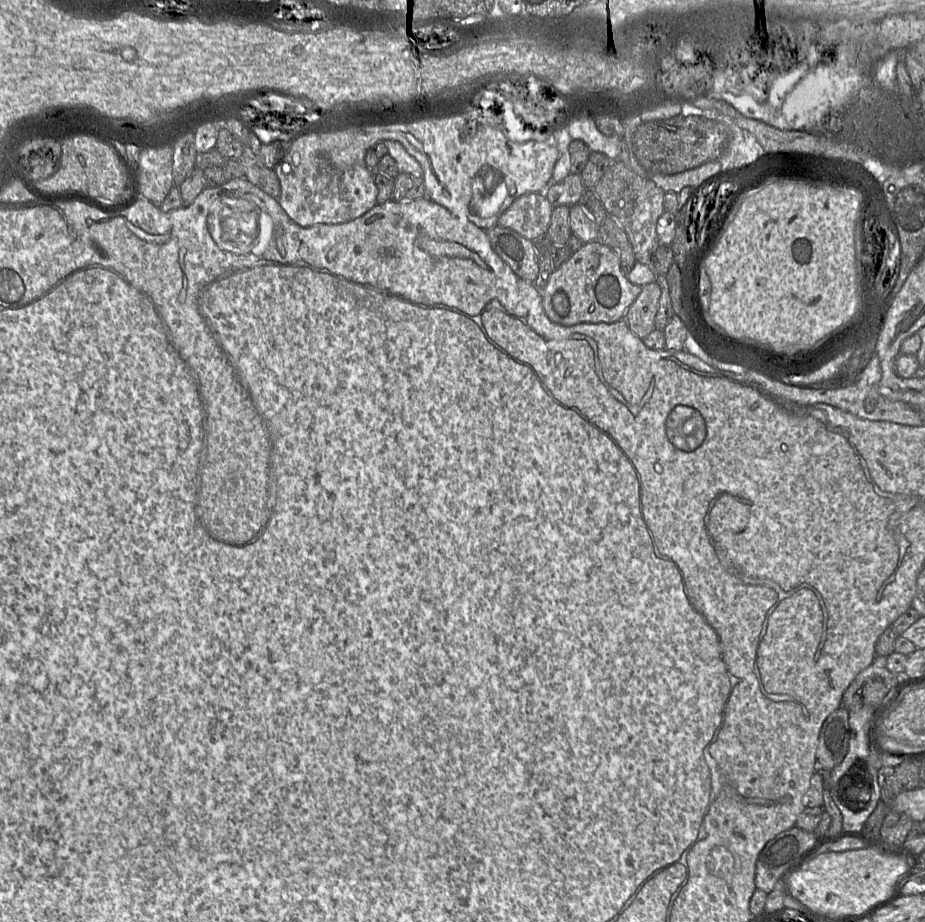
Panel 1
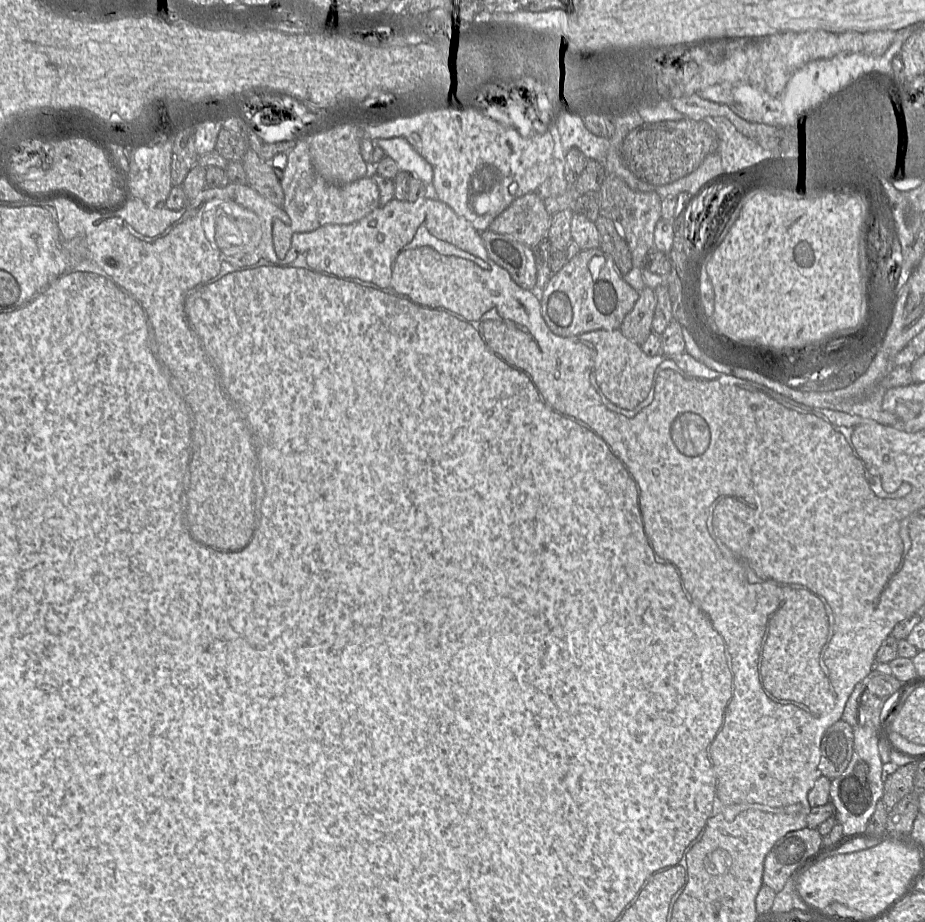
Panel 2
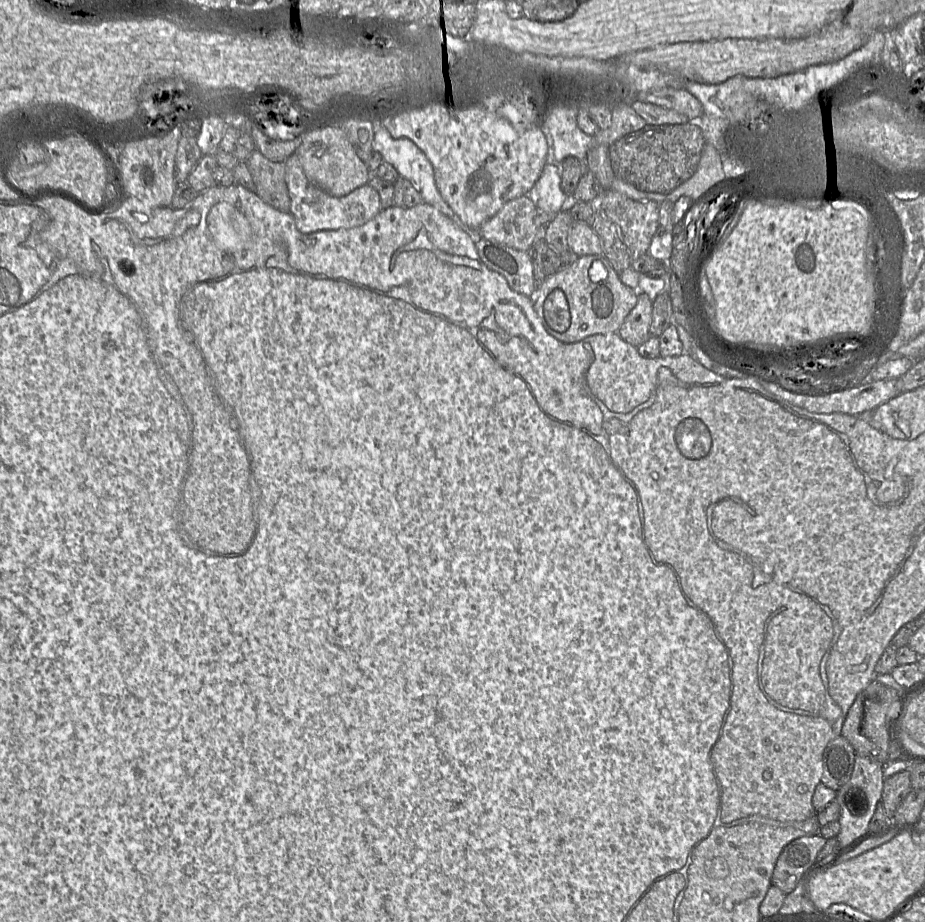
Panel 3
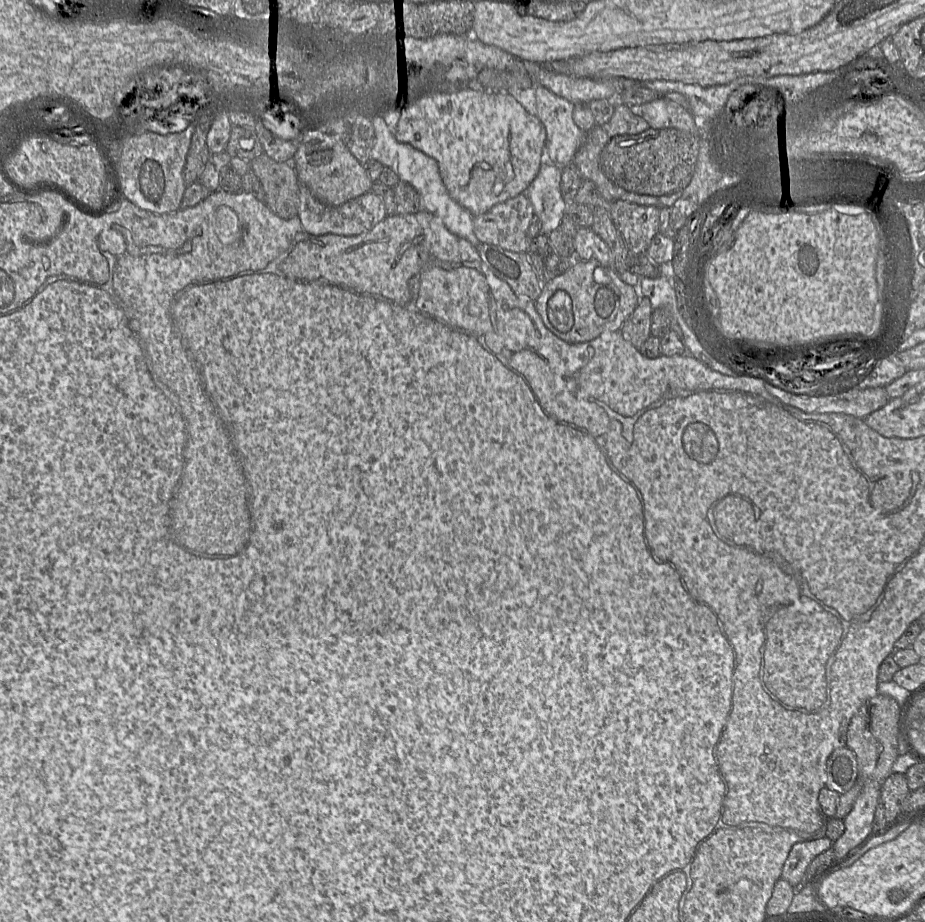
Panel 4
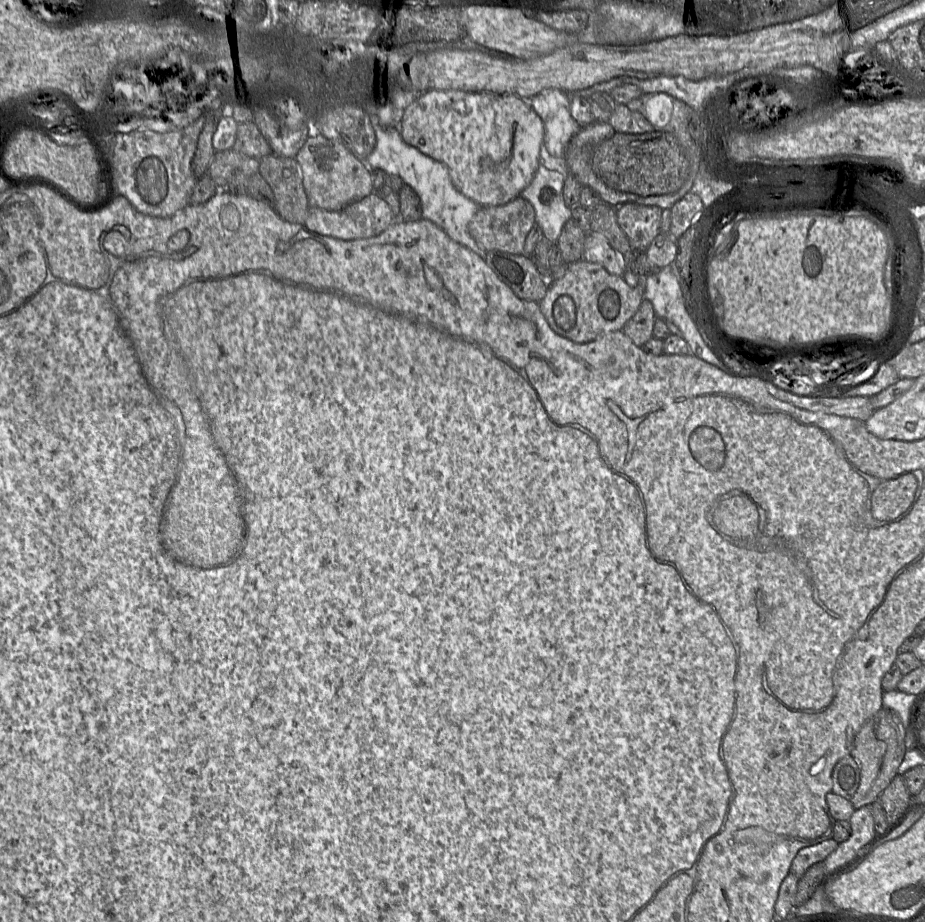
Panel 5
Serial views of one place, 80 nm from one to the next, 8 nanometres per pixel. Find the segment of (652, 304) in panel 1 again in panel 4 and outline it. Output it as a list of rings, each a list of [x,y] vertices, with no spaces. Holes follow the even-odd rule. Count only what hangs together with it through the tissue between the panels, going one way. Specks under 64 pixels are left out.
[[[640,296],[632,314],[624,321],[619,332],[622,337],[638,349],[650,337],[653,309],[649,298]]]

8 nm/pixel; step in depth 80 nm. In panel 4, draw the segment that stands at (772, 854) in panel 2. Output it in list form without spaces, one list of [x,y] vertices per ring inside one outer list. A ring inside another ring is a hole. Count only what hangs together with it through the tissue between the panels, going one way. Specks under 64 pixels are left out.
[[[827,837],[796,843],[783,865],[781,878],[788,881],[794,888],[801,887],[810,863],[832,846],[833,842]]]

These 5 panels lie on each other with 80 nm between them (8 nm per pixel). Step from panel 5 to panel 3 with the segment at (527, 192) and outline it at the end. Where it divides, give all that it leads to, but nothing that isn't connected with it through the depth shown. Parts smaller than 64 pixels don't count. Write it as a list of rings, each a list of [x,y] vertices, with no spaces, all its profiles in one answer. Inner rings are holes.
[[[547,164],[532,188],[534,202],[539,210],[555,216],[566,208],[570,196],[561,189],[561,164]]]

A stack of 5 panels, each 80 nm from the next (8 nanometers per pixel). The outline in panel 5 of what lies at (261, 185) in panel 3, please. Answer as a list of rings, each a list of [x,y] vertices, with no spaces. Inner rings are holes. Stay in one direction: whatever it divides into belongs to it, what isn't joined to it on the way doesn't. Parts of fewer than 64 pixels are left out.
[[[270,154],[259,160],[259,173],[274,194],[274,209],[290,222],[304,225],[309,211],[302,172],[295,158]]]

